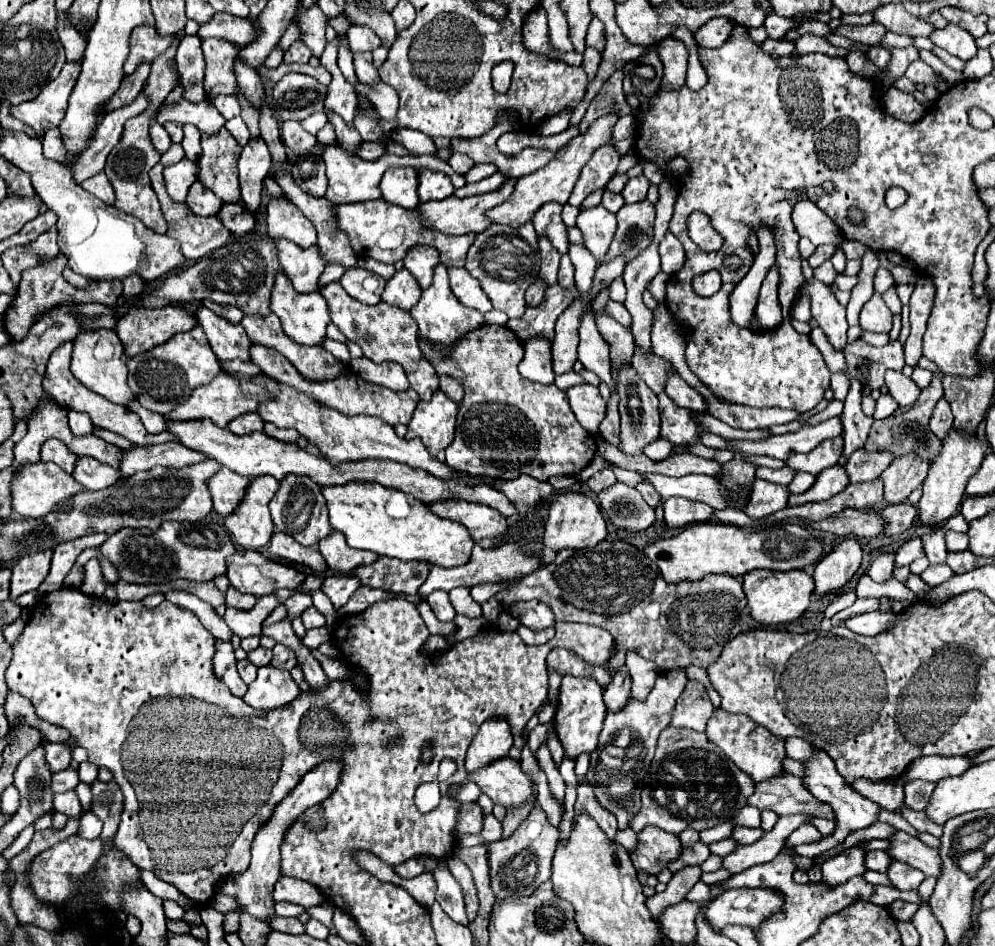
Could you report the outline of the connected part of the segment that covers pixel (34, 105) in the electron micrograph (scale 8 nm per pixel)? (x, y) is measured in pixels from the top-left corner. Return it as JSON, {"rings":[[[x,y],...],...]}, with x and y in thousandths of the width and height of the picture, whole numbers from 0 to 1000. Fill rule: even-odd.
{"rings":[[[65,66],[61,78],[51,85],[35,106],[13,112],[11,121],[35,135],[39,142],[57,135],[61,125],[65,123],[67,106],[77,87],[79,76],[81,66]]]}

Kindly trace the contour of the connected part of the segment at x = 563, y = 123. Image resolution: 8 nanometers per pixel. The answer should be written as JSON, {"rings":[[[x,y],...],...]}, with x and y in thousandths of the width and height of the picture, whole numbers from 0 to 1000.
{"rings":[[[576,114],[572,118],[564,118],[562,123],[552,123],[552,127],[546,127],[542,137],[544,137],[544,144],[554,144],[554,142],[562,142],[566,140],[570,133],[572,133],[572,125],[576,121]]]}

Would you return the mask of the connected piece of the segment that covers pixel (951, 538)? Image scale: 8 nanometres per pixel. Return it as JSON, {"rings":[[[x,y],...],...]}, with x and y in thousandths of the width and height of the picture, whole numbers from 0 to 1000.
{"rings":[[[954,560],[954,562],[950,564],[950,571],[952,571],[952,581],[954,581],[954,584],[972,581],[972,564],[968,564],[968,562]]]}

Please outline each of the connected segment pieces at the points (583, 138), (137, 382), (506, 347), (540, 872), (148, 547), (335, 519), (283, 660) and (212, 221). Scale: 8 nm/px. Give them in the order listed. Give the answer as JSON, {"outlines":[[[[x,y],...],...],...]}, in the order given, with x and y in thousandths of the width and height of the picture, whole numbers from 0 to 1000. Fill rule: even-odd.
{"outlines":[[[[612,118],[604,125],[600,125],[592,135],[590,140],[582,142],[580,146],[576,146],[570,154],[566,154],[558,167],[548,173],[546,178],[542,178],[540,182],[536,184],[530,184],[526,188],[522,188],[522,192],[518,195],[518,201],[516,205],[504,216],[504,218],[497,218],[493,224],[491,224],[491,230],[497,235],[497,237],[514,237],[516,241],[528,237],[530,233],[536,230],[536,226],[548,216],[548,214],[562,214],[562,216],[570,216],[574,203],[576,203],[576,197],[584,184],[584,178],[594,169],[596,161],[608,152],[612,152],[614,144],[616,144],[616,131],[620,131],[622,127],[622,121],[620,118]]],[[[198,342],[190,351],[176,353],[170,362],[156,366],[152,372],[130,378],[128,389],[132,414],[138,419],[144,431],[160,438],[172,436],[174,431],[178,431],[178,427],[186,425],[186,416],[190,416],[194,410],[200,410],[202,406],[210,406],[210,402],[222,395],[222,385],[214,374],[202,342]]],[[[485,342],[483,347],[469,351],[465,359],[459,359],[459,364],[451,368],[451,376],[447,376],[447,381],[443,381],[443,372],[447,372],[447,368],[431,368],[431,364],[427,364],[427,359],[423,357],[421,357],[421,368],[439,395],[457,397],[467,410],[467,421],[459,438],[457,465],[447,476],[449,490],[453,495],[469,499],[471,503],[489,503],[489,505],[520,505],[522,501],[532,501],[546,510],[554,503],[580,501],[596,486],[600,478],[598,463],[592,457],[588,457],[588,452],[584,452],[584,448],[576,440],[570,425],[570,416],[562,412],[558,406],[546,408],[528,402],[522,395],[520,387],[524,383],[524,359],[520,359],[520,355],[512,351],[512,347]]],[[[536,854],[530,867],[512,886],[487,892],[491,905],[493,939],[497,949],[506,951],[506,949],[536,945],[538,939],[544,937],[554,926],[554,909],[560,896],[560,888],[562,888],[560,875],[550,869],[548,858],[544,854]]],[[[202,550],[198,554],[190,552],[166,552],[158,562],[148,560],[148,558],[124,558],[110,567],[106,575],[99,579],[102,588],[108,590],[120,605],[120,613],[126,615],[136,615],[136,617],[158,617],[158,615],[168,615],[176,611],[186,611],[186,613],[196,613],[196,615],[208,615],[214,613],[220,607],[226,607],[226,590],[236,584],[236,577],[232,573],[232,567],[228,560],[218,554],[218,552],[208,552]]],[[[354,508],[345,514],[325,516],[325,524],[329,529],[333,556],[347,564],[353,579],[379,584],[381,588],[391,588],[399,592],[427,592],[445,600],[463,598],[473,592],[473,581],[477,573],[475,569],[471,569],[471,560],[465,554],[437,545],[435,541],[431,541],[429,533],[419,533],[415,524],[402,518],[377,510]]],[[[276,681],[276,683],[274,683],[274,698],[272,698],[272,704],[291,709],[292,706],[298,704],[296,691],[294,691],[290,685],[286,685],[284,681]]],[[[158,173],[152,182],[150,182],[150,188],[152,198],[156,201],[160,214],[162,214],[162,222],[164,222],[164,228],[168,233],[168,249],[176,252],[180,258],[182,258],[182,266],[186,271],[186,277],[188,279],[194,279],[198,277],[200,273],[204,273],[206,268],[210,268],[212,264],[216,262],[222,262],[230,256],[234,256],[234,247],[218,233],[218,228],[198,228],[190,222],[190,218],[186,214],[174,214],[168,203],[166,203],[166,195],[164,195],[164,175]]]]}

